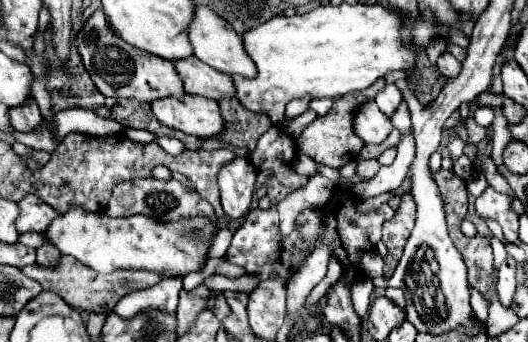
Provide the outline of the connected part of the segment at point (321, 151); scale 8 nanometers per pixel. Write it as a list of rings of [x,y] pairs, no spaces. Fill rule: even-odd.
[[[355,91],[349,95],[339,97],[337,101],[333,101],[333,107],[327,115],[317,117],[299,137],[299,149],[313,157],[319,165],[329,165],[333,169],[341,169],[345,163],[357,159],[357,153],[361,151],[363,143],[361,139],[357,139],[357,135],[353,135],[353,107],[357,107],[357,103],[363,103],[367,99],[365,91]]]

